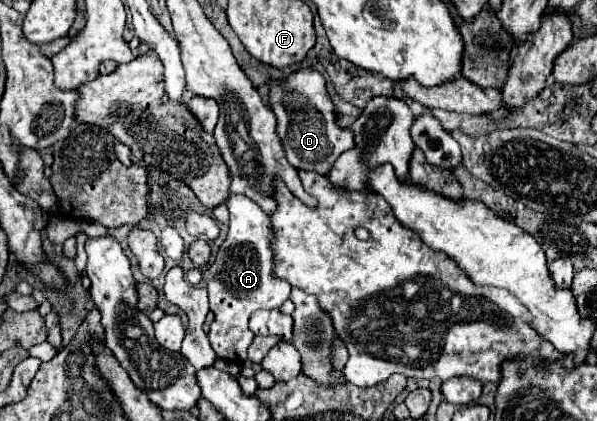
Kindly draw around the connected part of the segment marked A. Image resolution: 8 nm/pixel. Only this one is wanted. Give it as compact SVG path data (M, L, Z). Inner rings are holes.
M230 194L224 202L230 212L230 230L222 246L218 248L214 264L204 272L208 284L210 310L214 312L214 322L210 324L210 346L212 350L230 362L244 362L246 350L254 340L252 330L248 328L248 318L254 310L276 310L288 296L292 286L274 276L274 250L272 242L276 238L270 218L254 204L248 196Z

